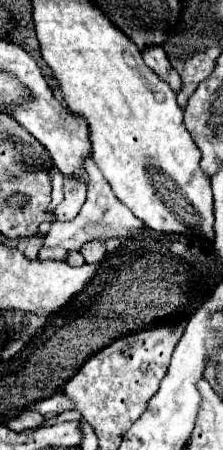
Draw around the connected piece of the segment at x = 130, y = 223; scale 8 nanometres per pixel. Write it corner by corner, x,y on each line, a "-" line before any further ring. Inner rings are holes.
87,156
85,170
89,176
89,184
87,184
87,200
85,200
81,212
69,222
57,222
55,228
47,236
43,236
43,248
61,246
61,248
79,250
79,246
89,240
109,240
111,236
119,236
119,232
123,228
131,230
131,236
137,236
137,232
143,228
143,222
139,218
135,218
133,212
129,208
125,208
125,204
117,202
117,196
113,194
111,186
105,182
103,174
97,170
91,156

